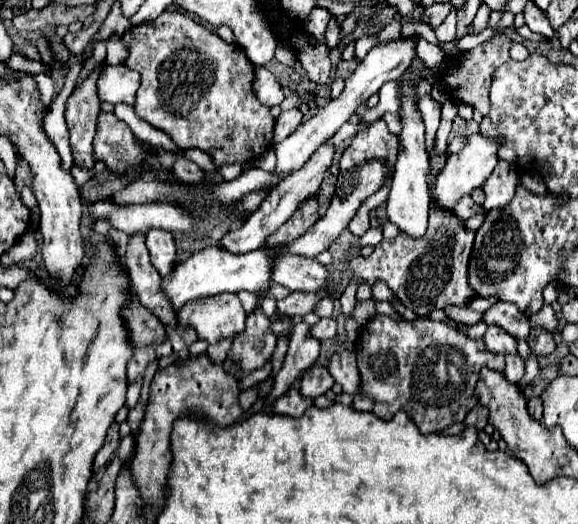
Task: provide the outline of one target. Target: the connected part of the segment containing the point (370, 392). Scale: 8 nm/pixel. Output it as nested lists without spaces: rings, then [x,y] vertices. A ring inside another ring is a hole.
[[[377,316],[359,336],[357,364],[361,374],[361,394],[373,398],[373,414],[389,420],[397,410],[409,412],[421,434],[437,434],[451,424],[461,424],[477,406],[473,388],[483,366],[503,372],[503,356],[489,352],[483,340],[473,340],[443,322],[421,318],[415,322],[393,322]],[[385,358],[395,360],[393,376],[385,376],[379,366],[387,366]]]

